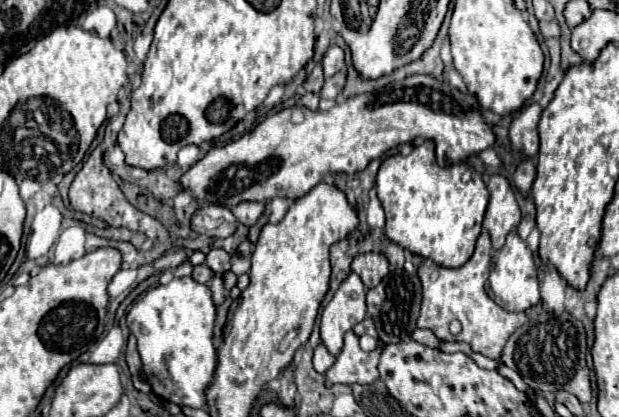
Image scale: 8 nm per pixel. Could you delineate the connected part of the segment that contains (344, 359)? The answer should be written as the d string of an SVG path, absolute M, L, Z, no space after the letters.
M348 331L344 337L344 349L336 357L336 363L326 371L326 385L334 385L334 383L368 385L368 383L376 383L380 379L378 361L380 361L382 349L384 349L384 345L380 341L374 351L370 351L370 353L362 351L358 347L358 335L354 331Z

